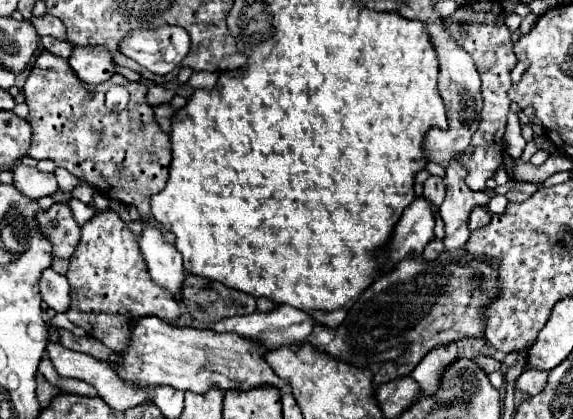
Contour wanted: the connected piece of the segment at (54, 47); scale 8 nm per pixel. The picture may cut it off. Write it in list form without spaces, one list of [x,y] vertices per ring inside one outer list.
[[[43,36],[43,38],[41,38],[41,46],[43,46],[47,52],[51,52],[51,54],[55,54],[55,56],[59,56],[59,58],[65,58],[65,60],[71,56],[71,50],[73,50],[73,46],[71,46],[69,42],[51,40],[51,36]]]

